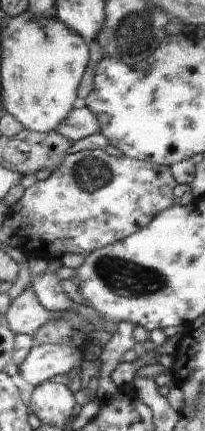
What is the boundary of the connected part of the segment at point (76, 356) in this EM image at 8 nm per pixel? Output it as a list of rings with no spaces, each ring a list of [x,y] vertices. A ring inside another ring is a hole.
[[[44,344],[33,347],[19,365],[19,375],[35,388],[57,375],[71,373],[75,367],[86,364],[83,351],[66,344]]]

